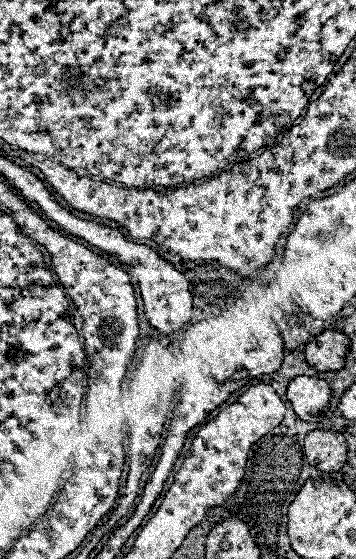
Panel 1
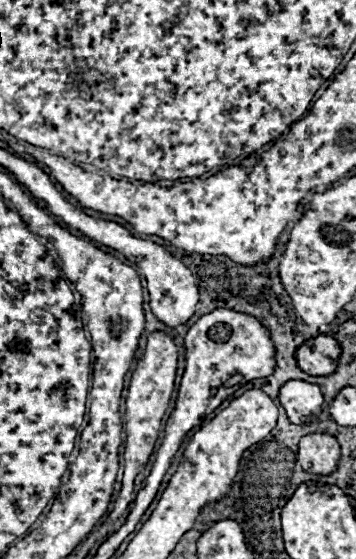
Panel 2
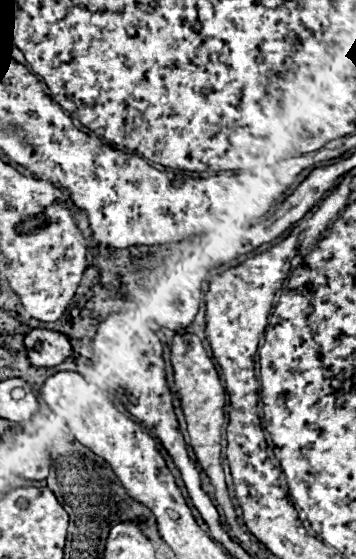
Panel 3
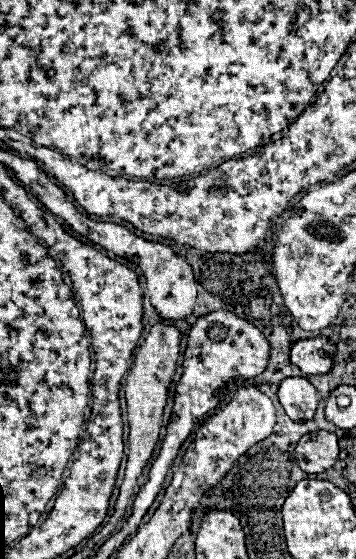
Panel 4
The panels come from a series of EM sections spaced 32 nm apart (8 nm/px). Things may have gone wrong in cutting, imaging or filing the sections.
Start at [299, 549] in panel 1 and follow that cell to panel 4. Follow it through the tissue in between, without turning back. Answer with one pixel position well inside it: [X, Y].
[321, 529]

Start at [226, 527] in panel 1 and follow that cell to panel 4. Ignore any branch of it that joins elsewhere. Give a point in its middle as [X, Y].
[221, 553]

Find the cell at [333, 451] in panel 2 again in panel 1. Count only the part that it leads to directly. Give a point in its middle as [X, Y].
[326, 450]

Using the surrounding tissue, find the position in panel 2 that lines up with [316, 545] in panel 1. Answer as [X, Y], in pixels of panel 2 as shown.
[310, 550]

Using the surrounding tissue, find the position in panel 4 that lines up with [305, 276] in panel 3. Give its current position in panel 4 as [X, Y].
[44, 268]

